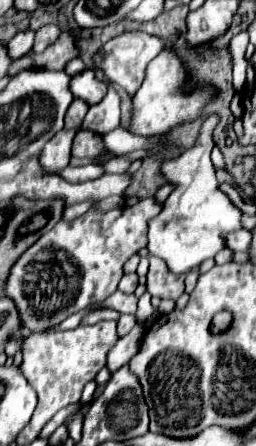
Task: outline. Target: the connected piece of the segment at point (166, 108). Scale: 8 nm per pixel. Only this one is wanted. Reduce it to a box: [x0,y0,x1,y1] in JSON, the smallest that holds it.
[131,49,215,135]

